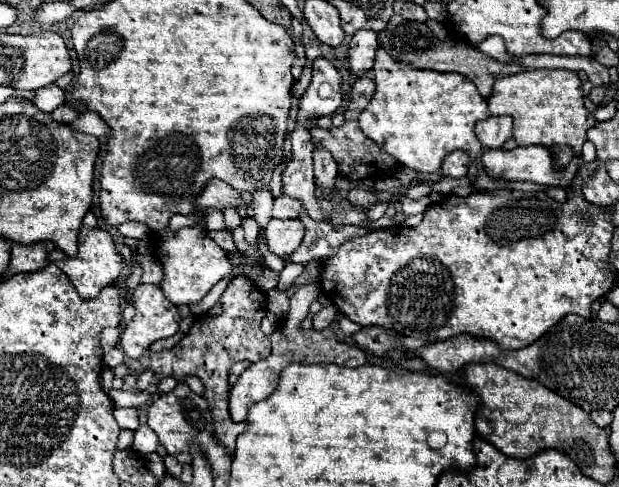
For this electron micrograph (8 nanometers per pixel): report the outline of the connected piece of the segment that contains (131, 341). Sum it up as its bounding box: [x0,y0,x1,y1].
[121,285,181,359]

